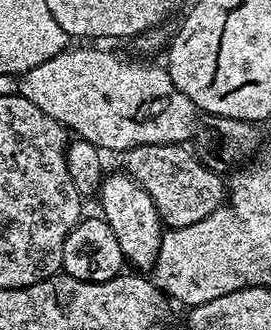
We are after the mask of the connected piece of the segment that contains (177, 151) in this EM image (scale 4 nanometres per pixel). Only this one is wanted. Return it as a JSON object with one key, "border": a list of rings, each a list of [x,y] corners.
{"border":[[[146,144],[124,153],[123,165],[135,181],[153,198],[158,208],[159,219],[168,229],[184,228],[208,217],[227,198],[227,186],[222,175],[214,172],[184,145]]]}

